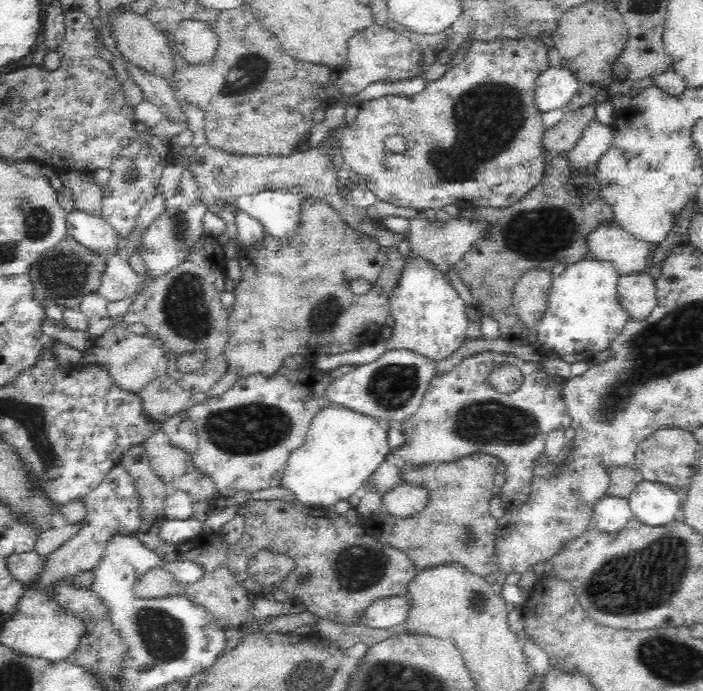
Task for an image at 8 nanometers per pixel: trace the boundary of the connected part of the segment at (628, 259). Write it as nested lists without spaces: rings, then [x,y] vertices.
[[[602,221],[585,238],[589,257],[610,261],[619,276],[647,270],[651,264],[652,245],[624,230],[618,221]]]

